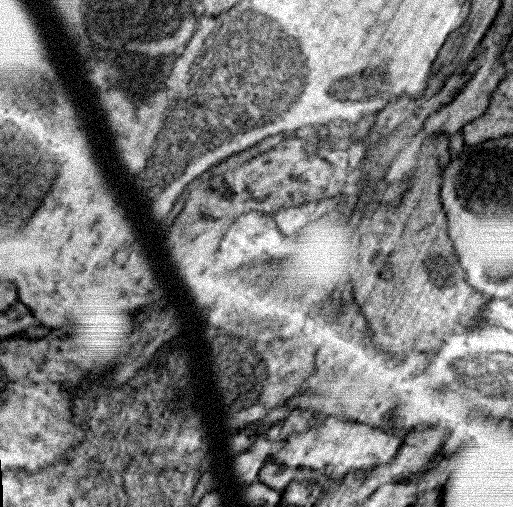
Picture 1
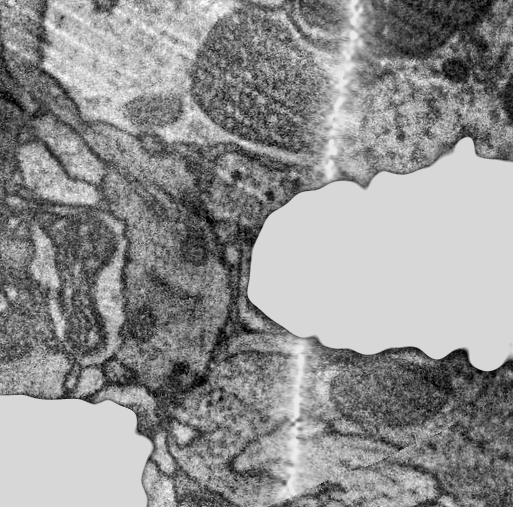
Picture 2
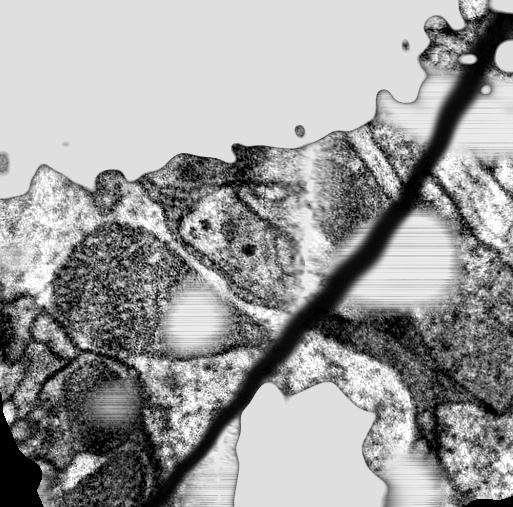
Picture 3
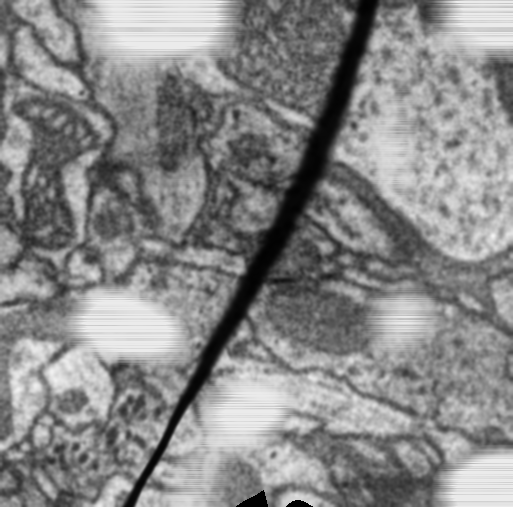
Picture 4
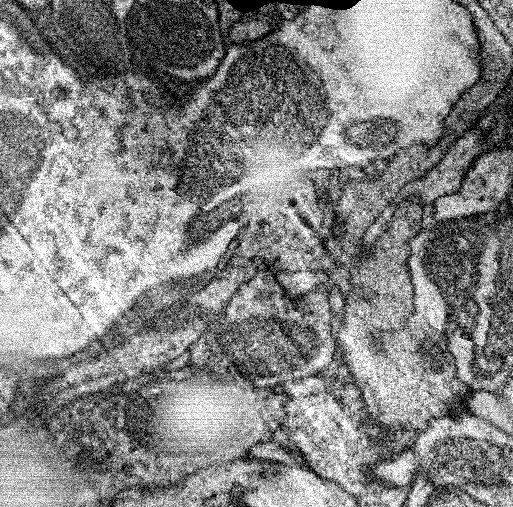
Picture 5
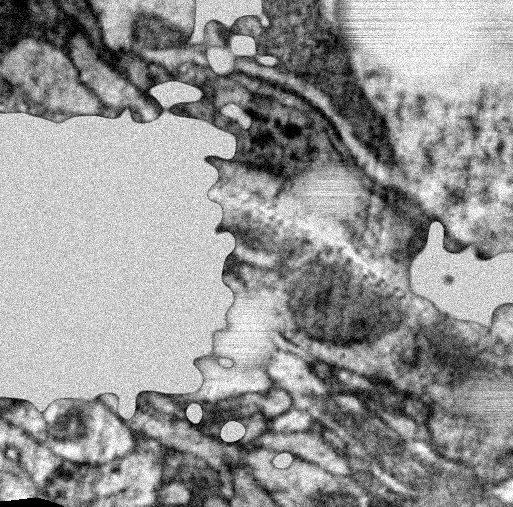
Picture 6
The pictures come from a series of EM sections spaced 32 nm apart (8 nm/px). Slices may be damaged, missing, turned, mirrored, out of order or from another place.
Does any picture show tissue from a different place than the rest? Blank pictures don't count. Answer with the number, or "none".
none

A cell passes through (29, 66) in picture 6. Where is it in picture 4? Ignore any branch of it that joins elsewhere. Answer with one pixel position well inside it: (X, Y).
(31, 62)

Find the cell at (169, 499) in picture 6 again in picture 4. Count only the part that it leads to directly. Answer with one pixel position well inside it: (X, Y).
(169, 474)

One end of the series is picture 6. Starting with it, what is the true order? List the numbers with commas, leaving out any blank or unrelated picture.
6, 1, 5, 2, 3, 4

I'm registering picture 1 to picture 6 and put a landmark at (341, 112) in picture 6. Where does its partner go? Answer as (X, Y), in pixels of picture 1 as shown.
(170, 180)

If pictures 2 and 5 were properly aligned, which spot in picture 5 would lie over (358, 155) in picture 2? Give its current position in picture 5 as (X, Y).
(162, 169)

